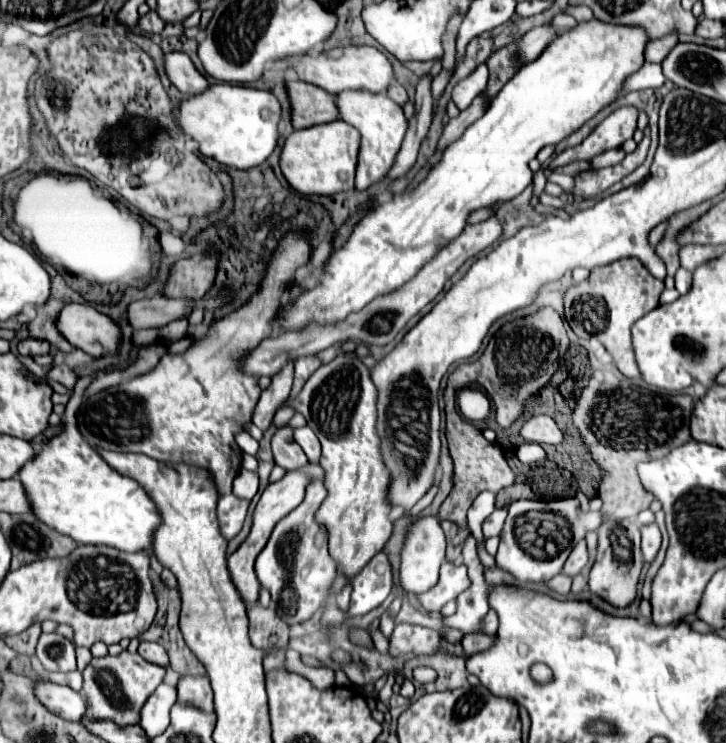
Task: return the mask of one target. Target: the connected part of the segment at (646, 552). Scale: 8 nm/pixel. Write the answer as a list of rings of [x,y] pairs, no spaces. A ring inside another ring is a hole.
[[[656,523],[644,525],[640,527],[642,533],[642,555],[646,563],[652,563],[652,559],[656,557],[658,549],[660,549],[660,529]]]

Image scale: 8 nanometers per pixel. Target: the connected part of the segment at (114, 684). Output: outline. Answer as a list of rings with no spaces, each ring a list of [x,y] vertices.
[[[122,651],[120,655],[92,659],[84,669],[82,695],[86,697],[86,715],[92,719],[110,719],[116,725],[136,725],[138,713],[154,689],[164,681],[166,669],[148,663],[138,653]]]

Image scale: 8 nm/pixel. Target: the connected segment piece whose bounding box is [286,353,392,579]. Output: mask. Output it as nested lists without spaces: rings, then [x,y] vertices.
[[[356,355],[336,357],[322,365],[296,395],[296,401],[286,401],[288,407],[300,411],[310,429],[322,443],[320,467],[324,469],[326,499],[314,513],[318,525],[328,533],[328,551],[338,565],[338,573],[352,579],[360,569],[382,551],[392,535],[388,519],[390,503],[386,489],[390,473],[382,465],[376,435],[376,389],[370,381],[368,367]]]

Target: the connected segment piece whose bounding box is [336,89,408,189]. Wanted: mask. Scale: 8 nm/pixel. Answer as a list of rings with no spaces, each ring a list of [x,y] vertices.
[[[354,89],[338,93],[336,107],[340,119],[360,131],[362,143],[360,143],[358,167],[356,167],[356,189],[368,189],[370,185],[384,181],[388,169],[394,165],[394,157],[408,129],[408,121],[402,113],[402,107],[394,103],[386,93],[368,93],[368,91],[354,91]]]

